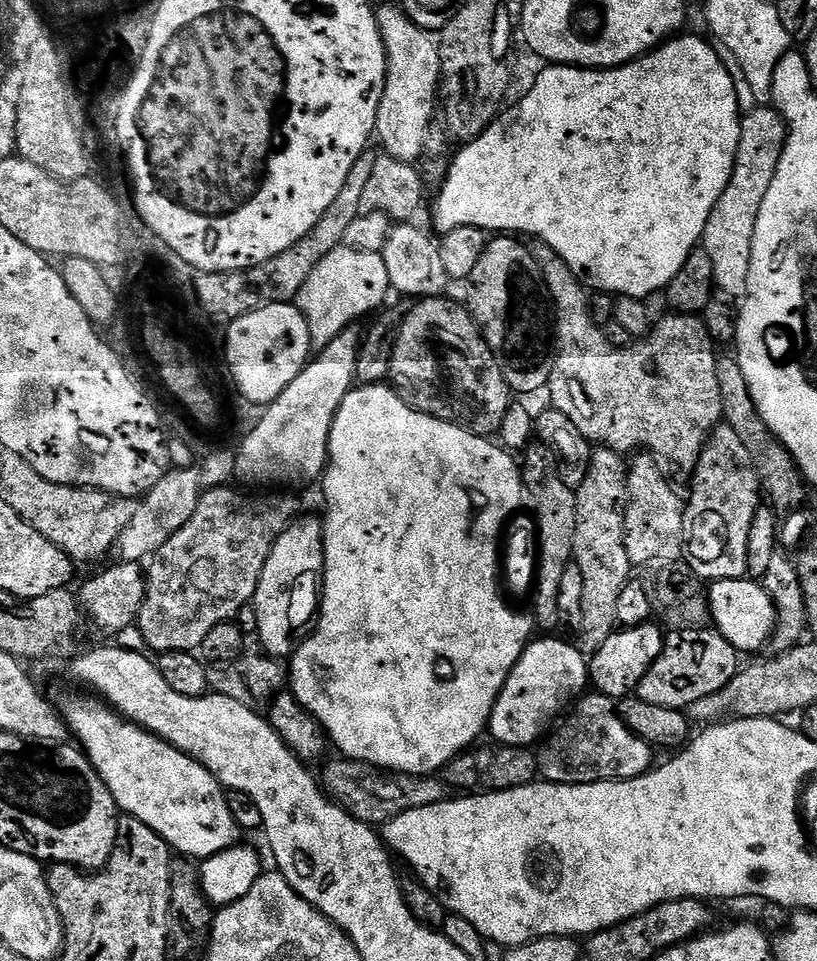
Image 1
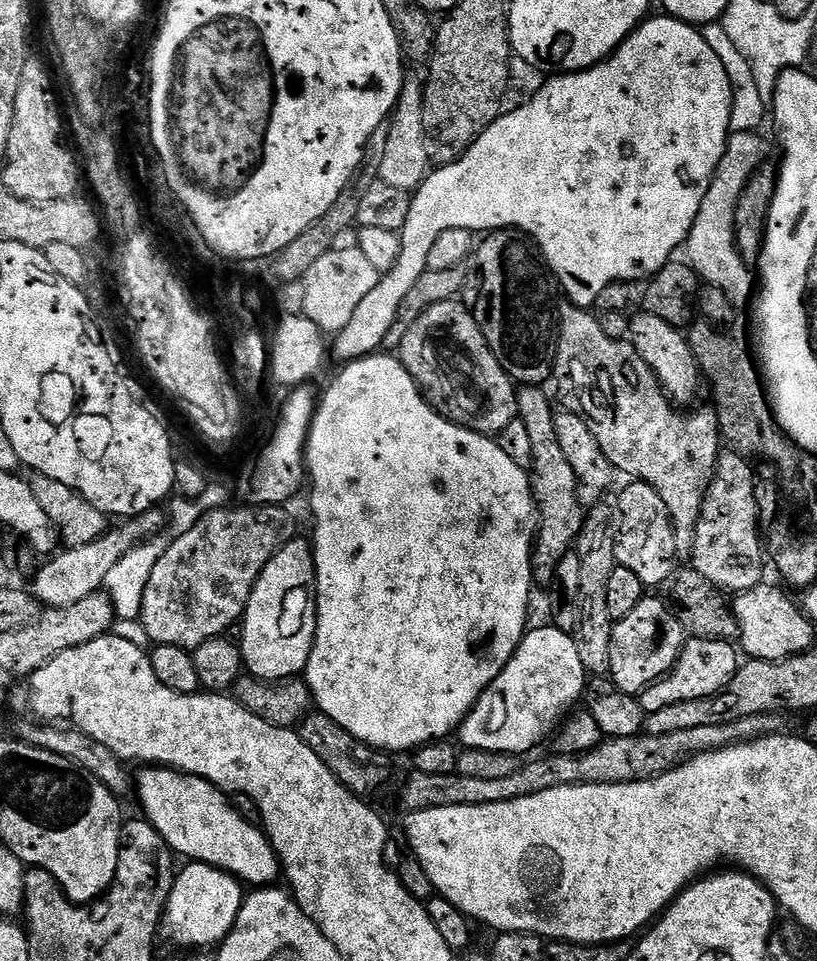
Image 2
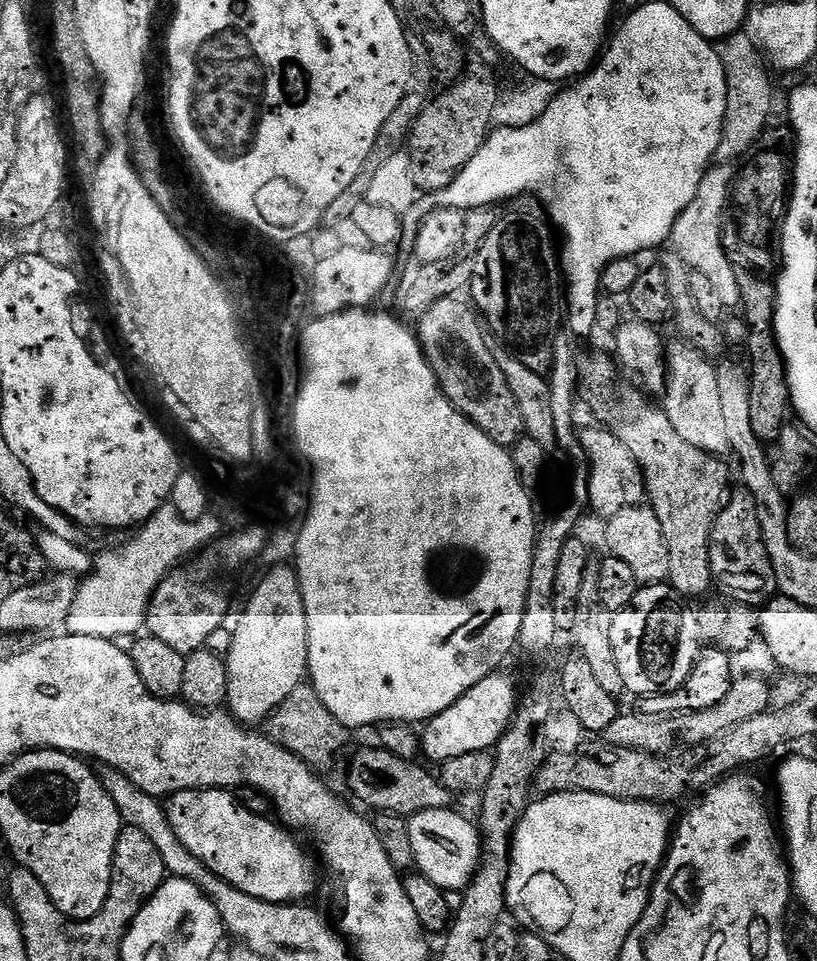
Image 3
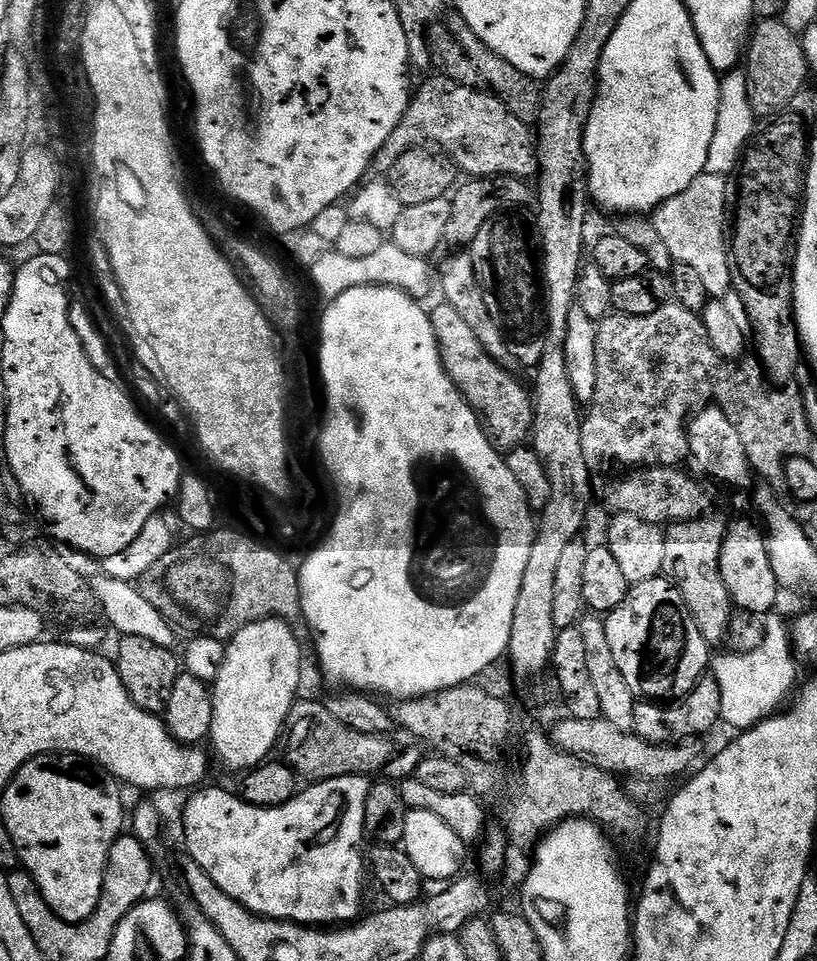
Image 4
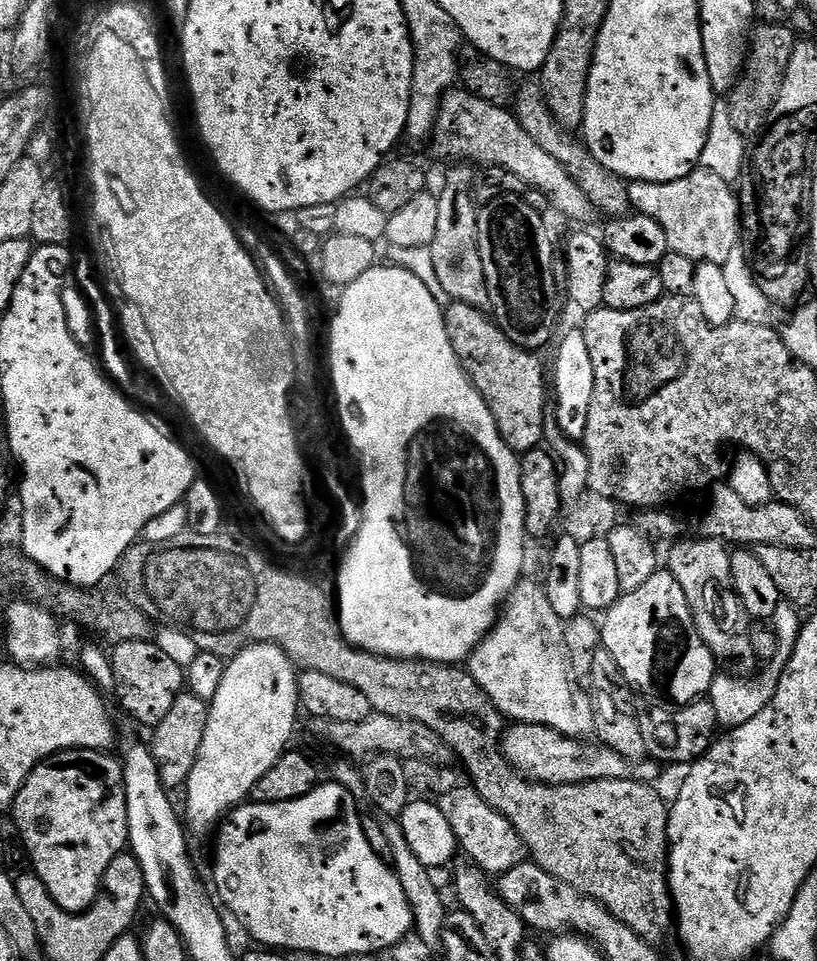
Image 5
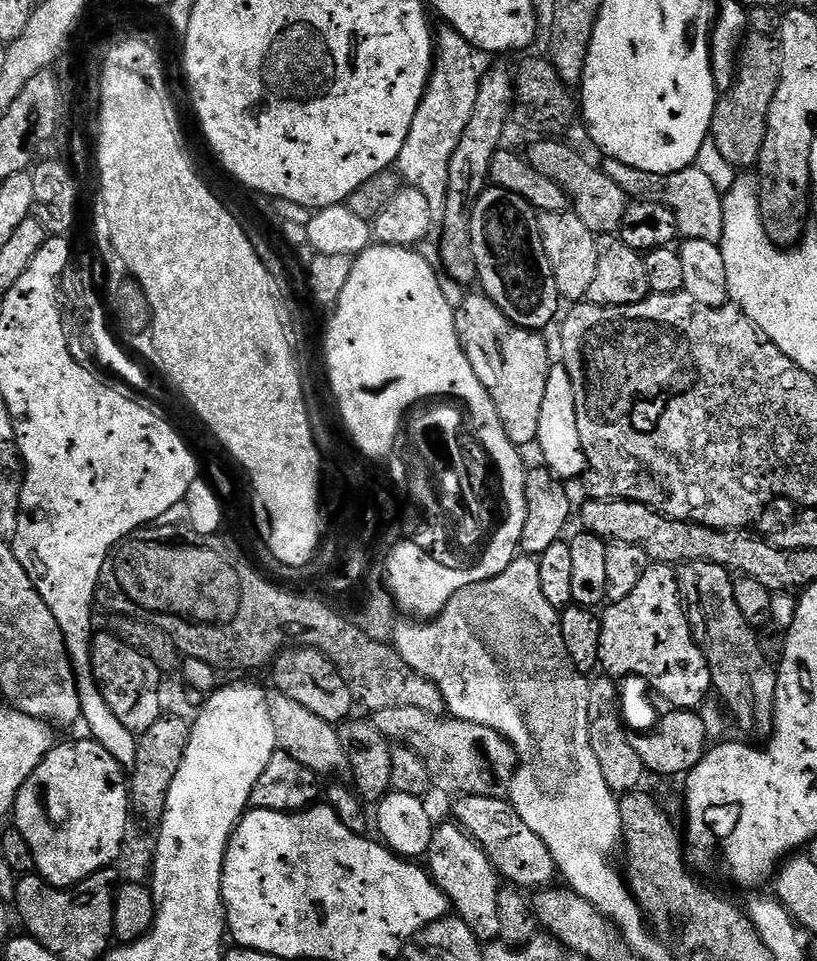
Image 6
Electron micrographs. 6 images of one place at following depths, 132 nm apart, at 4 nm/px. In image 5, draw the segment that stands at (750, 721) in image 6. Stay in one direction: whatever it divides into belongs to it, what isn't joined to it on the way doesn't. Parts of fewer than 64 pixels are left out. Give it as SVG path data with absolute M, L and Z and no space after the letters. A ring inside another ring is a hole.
M719 538L688 539L681 539L669 547L672 549L668 556L666 552L667 571L672 573L678 586L682 586L694 626L717 665L729 676L751 677L757 671L758 659L749 636L750 620L732 581L732 552Z

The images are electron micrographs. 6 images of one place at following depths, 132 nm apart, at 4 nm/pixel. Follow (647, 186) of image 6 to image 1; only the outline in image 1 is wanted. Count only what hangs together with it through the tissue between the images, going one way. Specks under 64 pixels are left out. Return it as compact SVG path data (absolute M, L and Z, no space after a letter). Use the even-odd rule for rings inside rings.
M757 106L743 113L734 170L722 198L718 198L714 210L710 210L702 241L704 252L710 254L710 266L714 266L715 287L719 291L721 288L725 297L743 298L748 292L750 254L758 210L762 210L762 198L766 198L766 190L770 190L770 182L774 182L774 174L778 170L786 141L788 126L775 108Z

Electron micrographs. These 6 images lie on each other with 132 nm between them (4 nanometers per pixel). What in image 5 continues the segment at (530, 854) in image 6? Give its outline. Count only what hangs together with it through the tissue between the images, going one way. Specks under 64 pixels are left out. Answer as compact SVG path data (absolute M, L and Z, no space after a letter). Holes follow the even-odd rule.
M458 786L450 790L450 794L439 796L438 803L446 822L450 822L450 830L454 830L459 851L465 852L472 859L469 861L481 872L499 878L506 870L518 866L525 859L524 843L520 841L520 835L514 826L510 826L510 822L506 822L506 818L502 818L494 806L486 803L475 788Z

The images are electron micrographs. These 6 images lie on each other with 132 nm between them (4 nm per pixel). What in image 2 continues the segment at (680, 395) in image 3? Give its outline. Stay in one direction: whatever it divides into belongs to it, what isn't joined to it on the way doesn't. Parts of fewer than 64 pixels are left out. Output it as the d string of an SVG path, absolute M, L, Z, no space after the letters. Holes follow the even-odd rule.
M643 310L633 313L630 322L629 343L638 351L638 356L654 370L669 399L680 406L692 401L696 396L700 380L702 384L702 373L697 366L693 351L690 350L685 333L681 329L670 326L662 318Z

